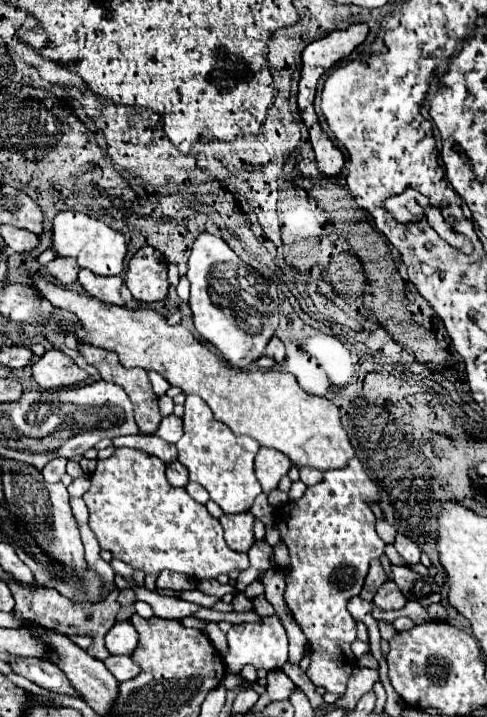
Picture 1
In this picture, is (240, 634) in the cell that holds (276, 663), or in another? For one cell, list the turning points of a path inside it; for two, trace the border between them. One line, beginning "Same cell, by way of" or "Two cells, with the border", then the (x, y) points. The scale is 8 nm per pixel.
Same cell, by way of (261, 650)

